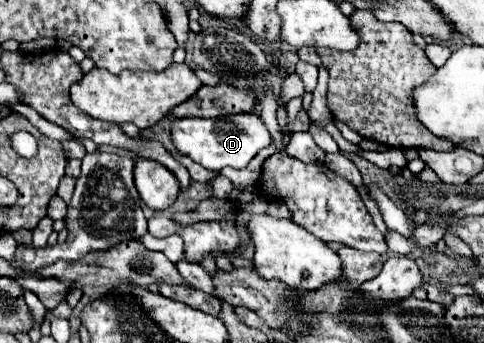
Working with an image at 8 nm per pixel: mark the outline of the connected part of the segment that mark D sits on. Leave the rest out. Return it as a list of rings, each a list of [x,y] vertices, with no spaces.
[[[228,115],[218,119],[184,117],[174,119],[172,123],[172,143],[178,153],[190,157],[210,171],[220,171],[228,165],[234,169],[242,169],[260,149],[268,147],[270,141],[272,137],[258,115]]]

